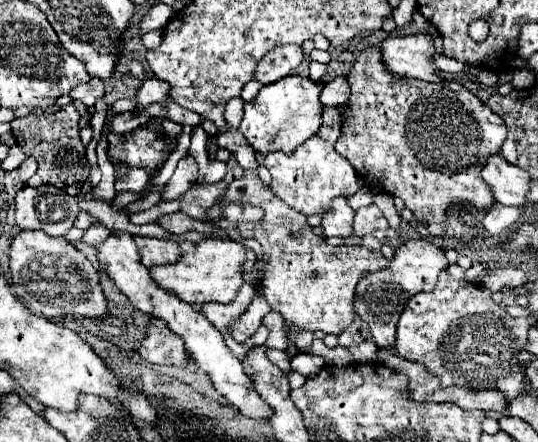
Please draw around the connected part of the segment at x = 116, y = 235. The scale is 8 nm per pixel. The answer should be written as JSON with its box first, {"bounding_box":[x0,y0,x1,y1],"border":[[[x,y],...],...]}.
{"bounding_box":[97,231,271,421],"border":[[[113,231],[99,247],[97,259],[103,267],[103,271],[115,281],[115,285],[121,289],[121,293],[127,295],[127,299],[133,303],[133,307],[137,307],[139,311],[155,317],[155,319],[163,319],[167,323],[167,327],[179,335],[185,343],[187,353],[197,361],[197,365],[211,377],[215,389],[219,395],[223,395],[233,407],[237,407],[245,417],[251,417],[255,421],[267,421],[271,415],[271,407],[259,397],[259,393],[253,389],[253,383],[249,381],[249,377],[243,373],[243,365],[241,361],[229,351],[229,347],[225,345],[225,339],[221,335],[221,331],[209,323],[209,319],[199,313],[195,309],[195,305],[185,303],[181,299],[177,299],[177,295],[173,295],[171,291],[165,291],[163,287],[159,287],[153,277],[149,275],[149,267],[145,267],[139,259],[139,251],[137,245],[133,241],[131,233],[125,231]]]}

